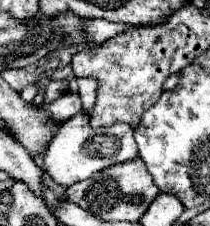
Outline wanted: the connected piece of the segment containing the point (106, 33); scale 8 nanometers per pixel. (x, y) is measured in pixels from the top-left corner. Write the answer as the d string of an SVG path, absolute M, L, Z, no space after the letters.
M88 19L86 21L86 29L90 29L90 43L102 43L108 41L120 33L124 33L126 29L132 29L134 25L130 23L110 23L104 19Z

